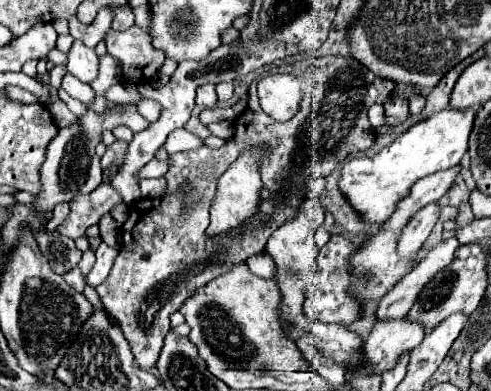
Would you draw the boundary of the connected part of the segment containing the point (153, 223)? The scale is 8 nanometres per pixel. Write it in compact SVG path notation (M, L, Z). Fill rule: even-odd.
M323 56L317 58L315 64L309 66L309 70L303 74L305 82L309 88L305 90L305 96L299 104L299 112L289 120L289 122L275 122L267 114L263 114L259 106L259 98L255 94L257 90L257 80L249 86L249 104L247 110L239 116L237 120L237 132L231 140L225 142L225 146L219 149L211 149L206 146L187 150L187 152L177 152L169 156L169 170L165 174L167 180L167 190L159 198L141 198L139 202L129 204L129 218L121 226L121 236L123 236L123 246L119 250L119 256L115 258L113 270L107 276L107 282L99 284L95 290L101 296L101 302L105 304L105 312L121 326L127 342L131 344L133 356L137 364L143 370L149 370L155 366L159 358L159 350L163 348L163 338L171 330L169 326L169 314L179 310L183 302L193 294L199 286L205 286L211 278L217 278L219 274L225 274L235 266L235 262L245 262L249 256L259 254L267 246L267 238L283 226L283 222L291 220L299 204L305 200L305 180L311 176L311 172L317 166L325 166L325 172L333 172L343 160L357 152L371 150L375 144L375 130L369 124L367 110L373 104L383 104L395 90L393 80L385 80L375 76L369 68L365 68L361 62L345 56ZM253 144L269 144L273 146L273 154L269 154L263 160L261 168L261 180L263 180L263 190L261 190L261 200L259 200L259 210L243 222L243 226L237 226L235 230L227 230L227 234L217 234L217 236L207 236L207 226L209 226L209 208L211 208L211 198L215 198L215 186L219 176L235 162L235 158L245 150L247 146ZM189 184L193 188L193 198L201 198L201 204L195 206L195 210L187 210L183 216L181 210L181 198L177 194L179 186Z

